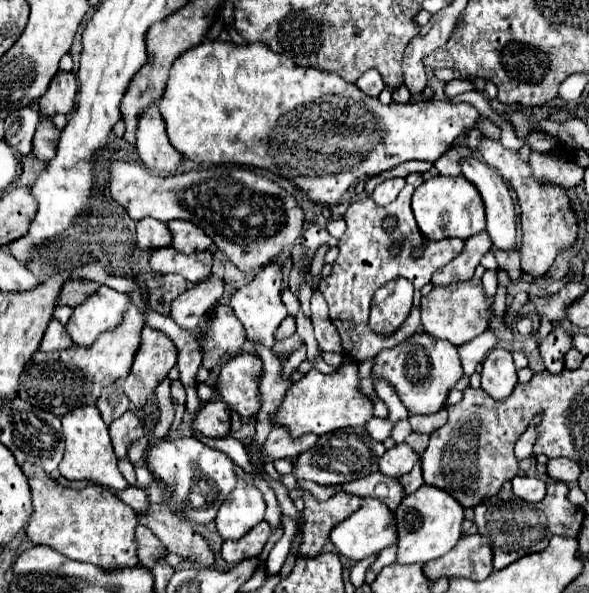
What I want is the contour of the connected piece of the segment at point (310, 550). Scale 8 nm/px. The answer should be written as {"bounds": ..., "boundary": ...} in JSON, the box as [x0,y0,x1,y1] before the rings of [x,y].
{"bounds":[300,491,362,557],"boundary":[[[304,491],[304,539],[300,545],[302,557],[314,557],[322,551],[324,543],[330,541],[330,531],[356,509],[360,509],[362,497],[352,493],[336,493],[328,501],[316,501],[310,491]]]}

